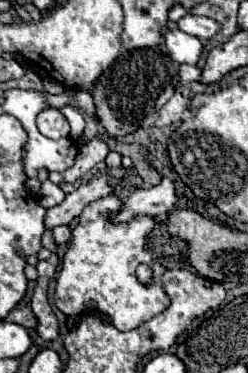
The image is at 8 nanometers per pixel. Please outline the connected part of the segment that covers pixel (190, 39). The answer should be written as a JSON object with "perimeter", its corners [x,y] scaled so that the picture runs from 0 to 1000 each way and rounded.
{"perimeter":[[[673,80],[665,86],[665,129],[681,134],[681,150],[714,172],[794,172],[819,145],[819,118],[802,102],[746,91],[738,80]]]}

